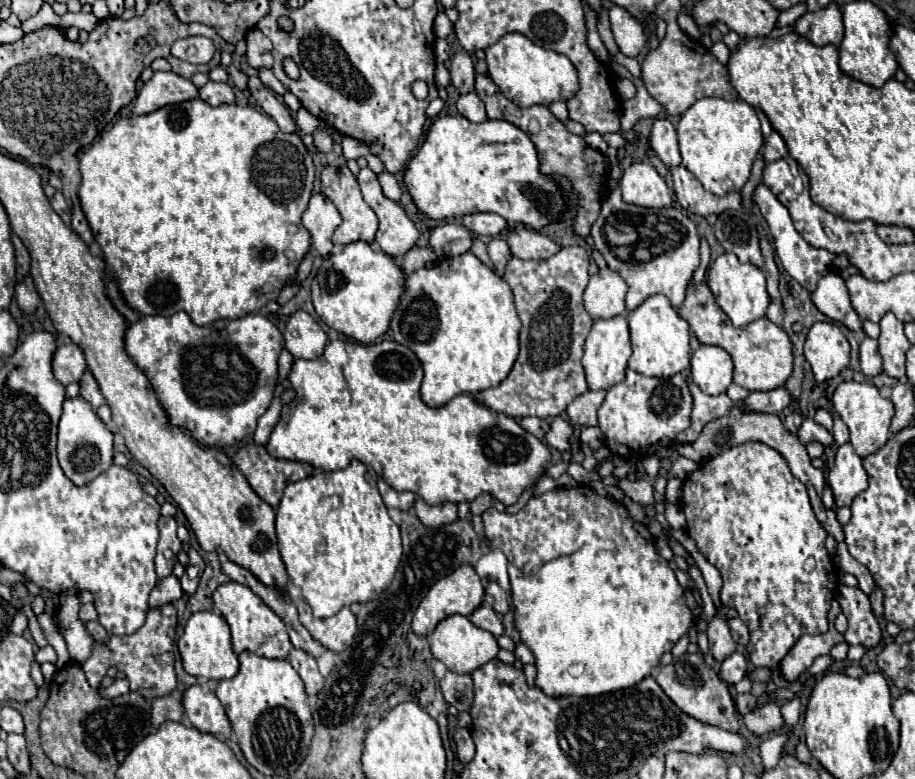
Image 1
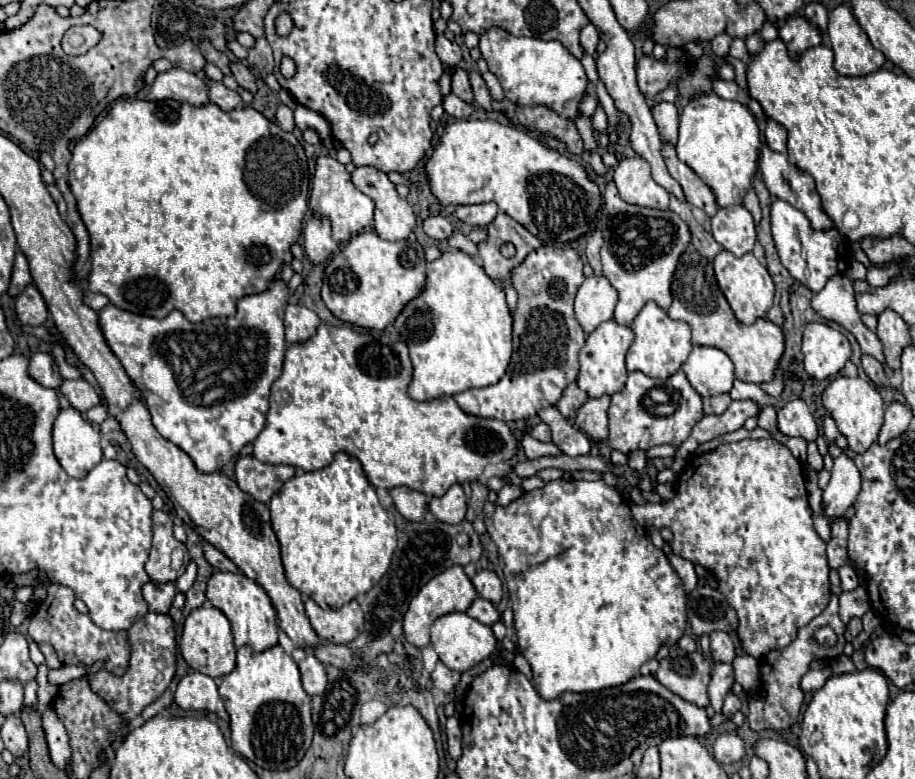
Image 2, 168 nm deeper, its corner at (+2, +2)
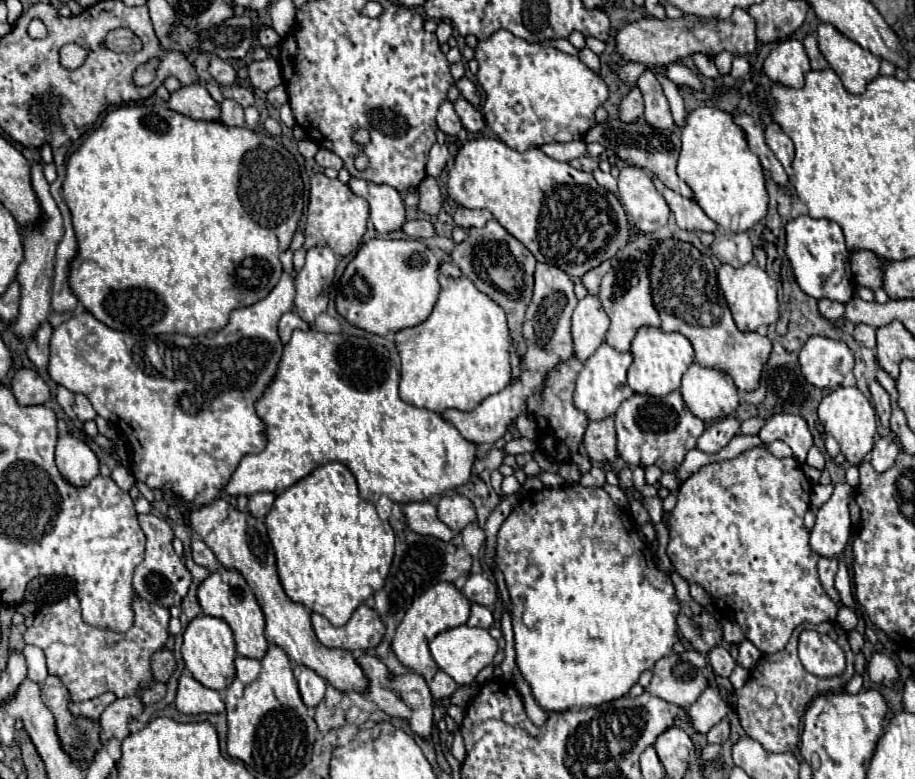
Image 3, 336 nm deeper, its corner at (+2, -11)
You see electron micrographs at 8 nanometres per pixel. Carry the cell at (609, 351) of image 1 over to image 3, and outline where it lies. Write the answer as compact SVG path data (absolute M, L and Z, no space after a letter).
M602 343L596 353L592 357L588 357L584 361L584 367L578 375L578 381L576 381L576 391L574 391L574 405L584 411L588 415L588 419L594 419L594 421L600 421L600 419L606 419L610 415L616 413L616 409L626 401L630 399L634 393L632 389L628 387L626 383L626 371L632 363L632 355L630 351L614 351L614 347L610 347L608 343Z

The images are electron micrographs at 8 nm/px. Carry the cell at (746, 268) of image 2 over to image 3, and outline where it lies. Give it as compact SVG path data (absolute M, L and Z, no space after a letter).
M752 263L734 269L730 265L722 265L718 269L718 285L728 301L736 327L740 331L756 331L760 325L770 325L778 321L778 299L776 299L776 283L768 277L768 273Z

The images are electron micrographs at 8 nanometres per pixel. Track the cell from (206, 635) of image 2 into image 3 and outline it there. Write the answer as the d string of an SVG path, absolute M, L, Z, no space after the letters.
M200 615L190 621L190 625L184 631L184 645L182 645L182 657L186 663L186 669L192 673L196 681L200 681L208 689L226 689L234 681L234 637L230 627L216 617Z

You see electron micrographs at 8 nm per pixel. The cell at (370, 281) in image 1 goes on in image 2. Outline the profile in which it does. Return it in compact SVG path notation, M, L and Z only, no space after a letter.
M366 230L356 234L348 246L336 254L326 270L324 270L324 286L322 286L322 300L330 308L330 312L354 326L366 328L366 330L384 330L388 324L396 320L396 316L402 312L402 308L420 296L420 292L426 288L426 258L424 258L424 246L414 238L414 246L408 240L382 240L376 232Z

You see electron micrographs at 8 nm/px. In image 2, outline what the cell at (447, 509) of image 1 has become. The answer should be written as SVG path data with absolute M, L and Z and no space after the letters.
M454 484L442 498L430 498L430 512L446 524L460 524L466 516L466 494L460 484Z

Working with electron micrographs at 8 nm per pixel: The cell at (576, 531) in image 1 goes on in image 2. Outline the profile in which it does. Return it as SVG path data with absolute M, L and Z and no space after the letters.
M552 480L544 488L536 488L532 492L524 492L518 500L514 500L506 508L496 508L496 512L490 518L484 518L488 534L492 536L494 544L498 546L500 556L500 568L506 578L506 586L510 592L510 604L514 610L514 628L516 628L516 644L518 652L524 654L524 658L530 662L532 668L532 682L538 694L542 698L558 698L564 692L594 692L602 688L620 686L622 682L628 682L630 678L638 676L640 666L656 656L656 652L668 644L674 646L678 638L684 634L686 628L686 592L684 586L676 574L676 570L666 560L664 552L658 550L646 536L644 528L632 518L628 504L624 498L610 488L604 480Z

